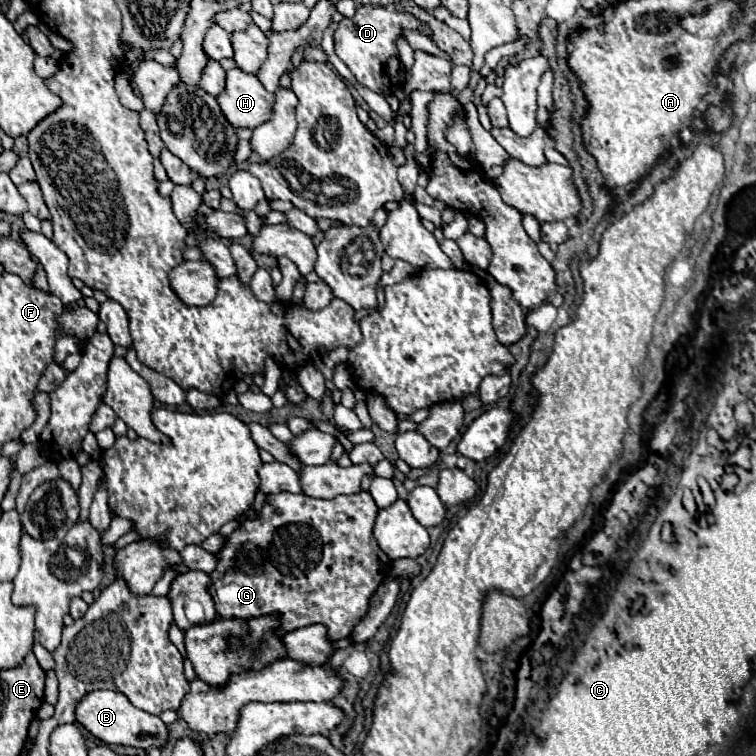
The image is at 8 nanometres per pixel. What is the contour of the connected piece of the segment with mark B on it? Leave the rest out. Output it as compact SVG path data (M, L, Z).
M90 691L90 693L86 693L76 705L76 721L90 735L94 735L96 739L100 739L104 743L120 743L120 745L150 749L150 747L162 747L168 737L168 729L160 721L160 717L134 707L118 691Z

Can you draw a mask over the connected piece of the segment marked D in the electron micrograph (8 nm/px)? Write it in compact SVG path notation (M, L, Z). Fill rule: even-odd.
M364 5L356 11L352 19L344 19L340 27L334 33L334 49L336 55L346 63L346 67L352 71L352 75L366 85L368 89L380 93L382 89L388 89L392 85L400 85L406 81L404 77L404 65L398 59L398 51L394 45L394 39L402 33L404 27L418 29L424 35L430 35L430 29L424 27L422 21L414 19L412 15L398 13L394 9L386 7L374 7Z

